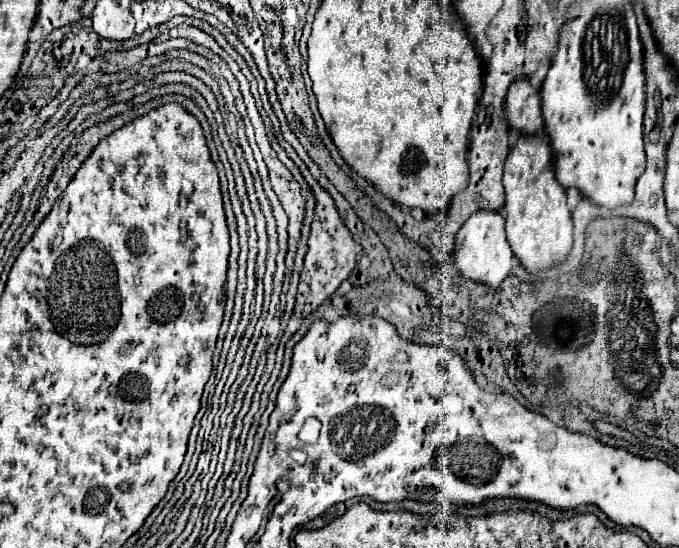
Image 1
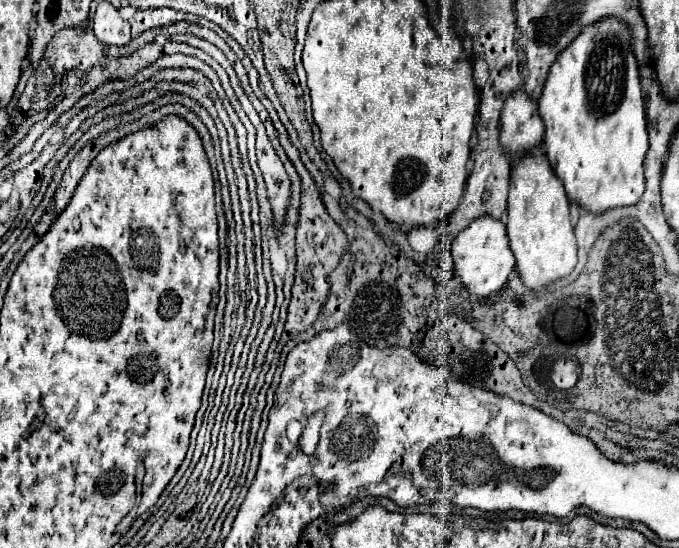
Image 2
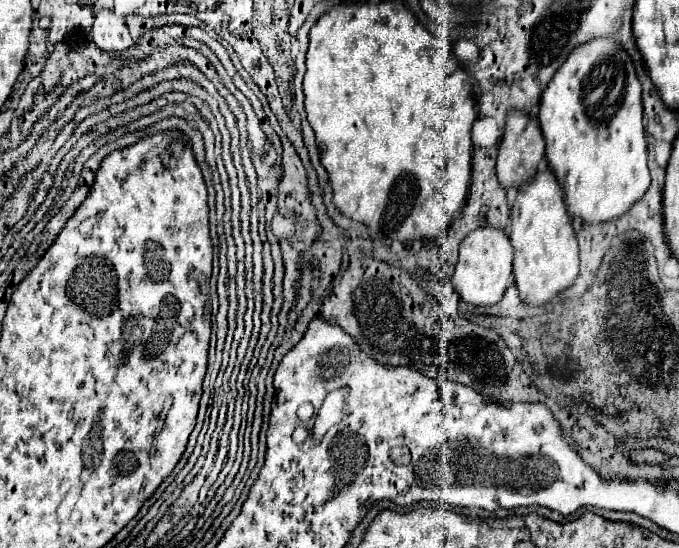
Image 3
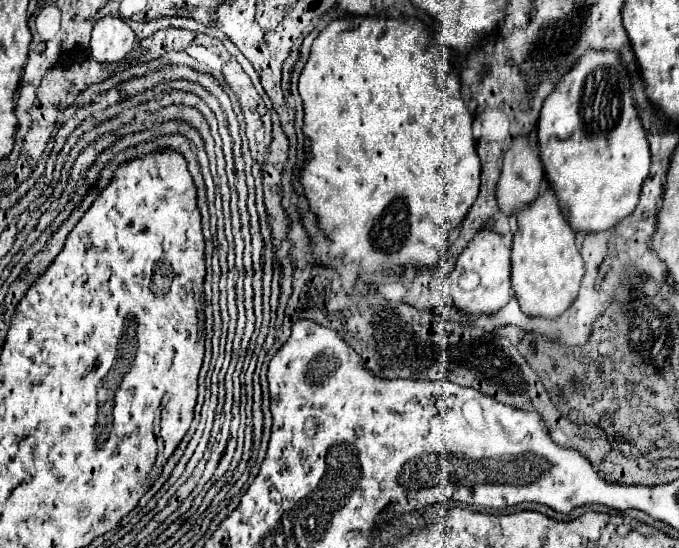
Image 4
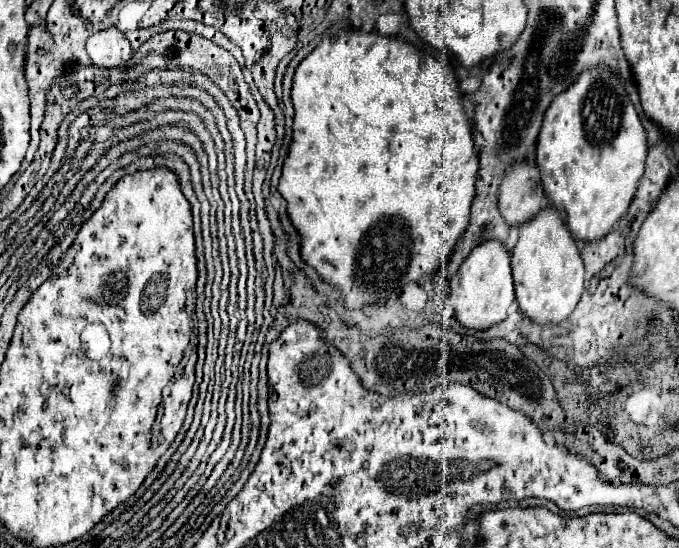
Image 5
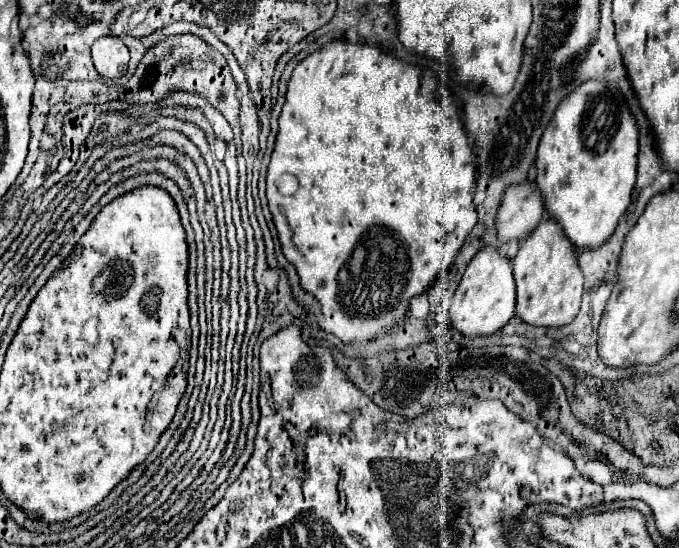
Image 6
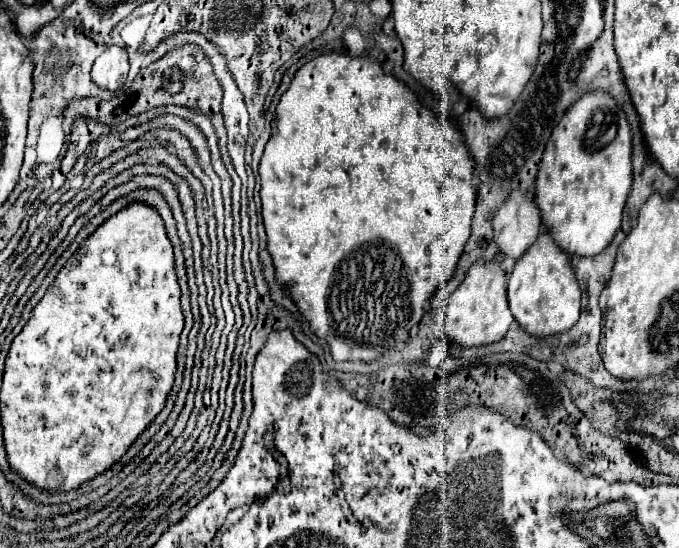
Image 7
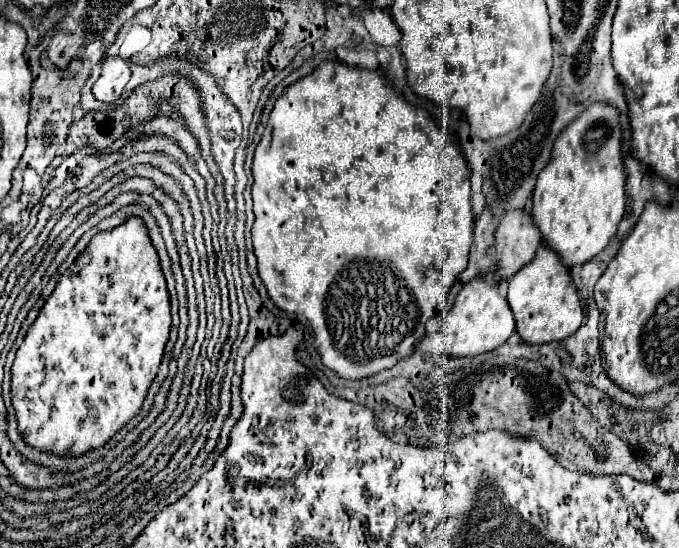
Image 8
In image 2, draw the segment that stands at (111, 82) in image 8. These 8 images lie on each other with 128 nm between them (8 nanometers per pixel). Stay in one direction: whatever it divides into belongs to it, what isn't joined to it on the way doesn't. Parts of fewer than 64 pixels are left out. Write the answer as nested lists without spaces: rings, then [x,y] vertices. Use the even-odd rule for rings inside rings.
[[[102,2],[94,14],[92,22],[94,34],[102,44],[124,46],[130,42],[130,24],[120,16],[120,12],[110,4]]]

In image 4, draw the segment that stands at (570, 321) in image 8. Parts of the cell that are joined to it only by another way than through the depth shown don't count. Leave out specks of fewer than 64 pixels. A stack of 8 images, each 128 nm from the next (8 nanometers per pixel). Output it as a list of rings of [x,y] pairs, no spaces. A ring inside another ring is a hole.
[[[544,186],[542,194],[516,216],[518,230],[512,242],[512,290],[526,316],[558,318],[576,300],[584,274],[574,230],[564,220],[550,186]]]

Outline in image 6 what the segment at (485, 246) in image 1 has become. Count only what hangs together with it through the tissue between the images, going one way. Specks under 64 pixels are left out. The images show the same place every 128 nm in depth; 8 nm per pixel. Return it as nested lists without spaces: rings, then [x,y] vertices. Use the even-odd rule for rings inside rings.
[[[486,246],[480,250],[472,262],[468,264],[450,306],[450,324],[464,336],[490,336],[504,328],[508,320],[514,316],[514,278],[512,278],[512,262],[498,254],[496,248]]]

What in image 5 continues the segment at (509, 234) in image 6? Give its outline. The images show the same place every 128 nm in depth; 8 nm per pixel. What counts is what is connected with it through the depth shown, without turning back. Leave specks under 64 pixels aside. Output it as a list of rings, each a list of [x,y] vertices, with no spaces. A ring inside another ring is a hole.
[[[514,164],[500,186],[500,212],[504,220],[514,224],[530,222],[542,210],[544,192],[540,188],[540,172],[534,164]]]

